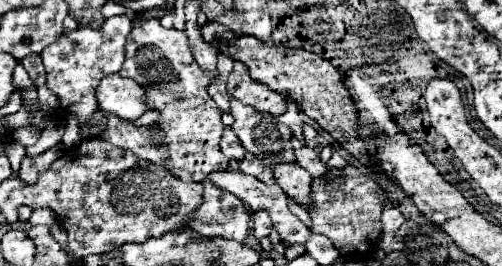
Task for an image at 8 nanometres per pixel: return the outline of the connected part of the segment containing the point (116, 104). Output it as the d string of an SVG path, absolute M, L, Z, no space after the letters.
M118 73L108 75L98 83L96 99L100 111L114 113L124 121L134 121L146 111L146 91Z

